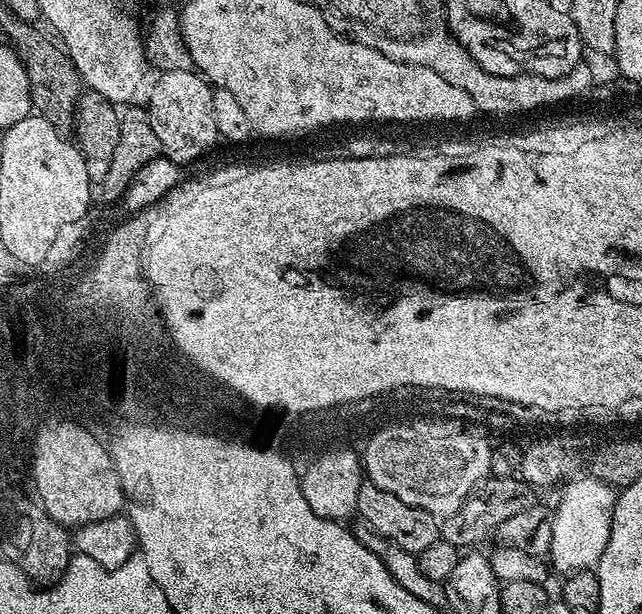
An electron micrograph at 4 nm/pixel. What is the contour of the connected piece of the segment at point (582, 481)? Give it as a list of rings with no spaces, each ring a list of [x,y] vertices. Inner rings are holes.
[[[580,478],[570,483],[569,489],[557,497],[552,521],[554,534],[548,555],[553,571],[559,575],[593,569],[601,560],[602,552],[610,538],[613,510],[617,491],[610,485],[594,478]]]

